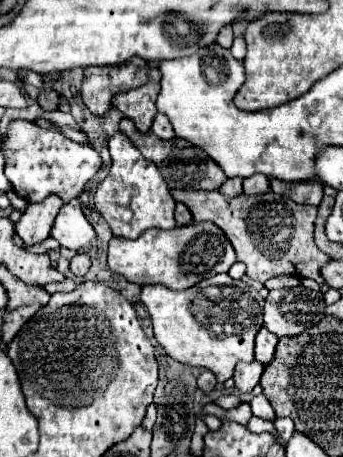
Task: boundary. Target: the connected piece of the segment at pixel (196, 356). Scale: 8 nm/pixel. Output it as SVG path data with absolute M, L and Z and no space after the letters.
M216 274L182 292L168 290L166 286L142 286L142 304L146 306L152 318L156 340L166 350L166 354L176 358L178 362L190 366L202 366L214 372L218 382L226 382L228 378L232 378L234 366L238 362L254 360L254 338L262 328L264 298L256 288L252 288L244 280L234 280L228 274Z

